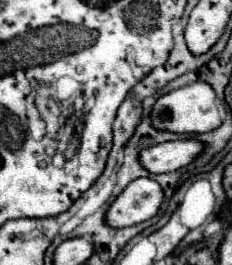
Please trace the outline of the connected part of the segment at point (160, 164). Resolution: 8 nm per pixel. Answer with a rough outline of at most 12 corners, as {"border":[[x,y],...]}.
{"border":[[193,138],[163,142],[141,152],[151,174],[191,164],[205,144]]}

